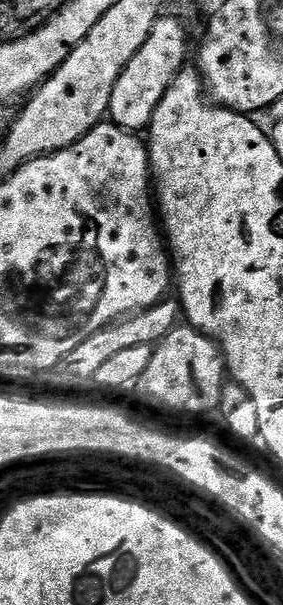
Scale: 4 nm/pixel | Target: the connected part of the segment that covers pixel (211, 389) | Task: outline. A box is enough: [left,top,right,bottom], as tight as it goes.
[141,324,225,414]

